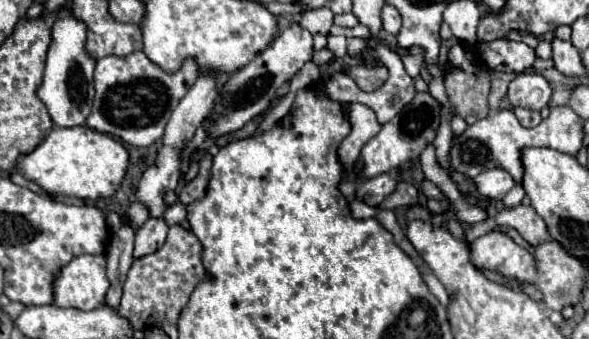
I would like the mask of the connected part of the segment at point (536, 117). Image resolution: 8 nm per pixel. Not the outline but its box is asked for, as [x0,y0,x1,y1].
[514,108,542,128]

